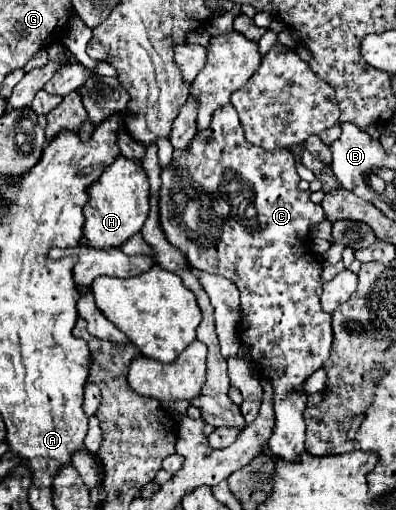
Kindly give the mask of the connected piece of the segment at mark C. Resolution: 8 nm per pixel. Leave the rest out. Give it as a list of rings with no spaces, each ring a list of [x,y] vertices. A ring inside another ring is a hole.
[[[225,104],[213,114],[211,126],[197,132],[189,148],[173,154],[171,166],[161,172],[159,190],[159,214],[161,228],[167,240],[177,246],[191,262],[191,266],[221,274],[231,280],[241,294],[241,324],[237,328],[241,344],[249,350],[255,366],[273,384],[273,408],[275,408],[275,432],[269,440],[269,450],[285,460],[297,460],[305,450],[305,418],[307,392],[295,390],[305,384],[305,380],[331,356],[333,332],[331,314],[321,310],[321,258],[309,248],[311,246],[311,226],[325,220],[323,206],[309,200],[311,192],[299,190],[299,174],[295,158],[289,150],[279,148],[267,152],[245,140],[243,128],[239,126],[237,110],[233,104]],[[225,174],[233,178],[225,182]]]

